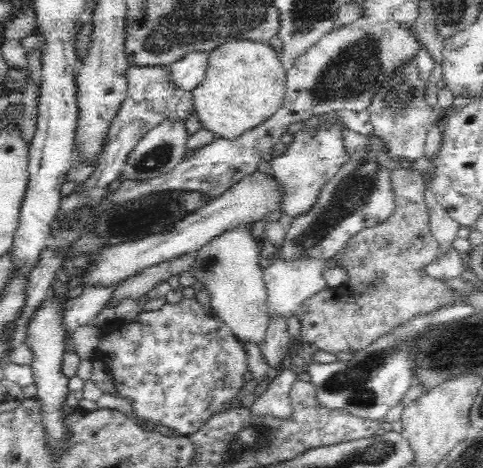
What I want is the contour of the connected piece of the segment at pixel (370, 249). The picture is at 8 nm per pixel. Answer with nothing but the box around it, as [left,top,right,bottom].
[295,166,459,355]

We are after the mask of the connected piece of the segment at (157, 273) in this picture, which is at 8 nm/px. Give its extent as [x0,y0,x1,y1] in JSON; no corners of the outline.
[107,252,193,308]

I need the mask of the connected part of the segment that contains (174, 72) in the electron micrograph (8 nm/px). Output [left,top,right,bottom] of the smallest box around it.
[167,52,206,93]

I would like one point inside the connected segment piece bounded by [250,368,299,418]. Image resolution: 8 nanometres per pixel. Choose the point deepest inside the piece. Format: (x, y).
(276, 400)

